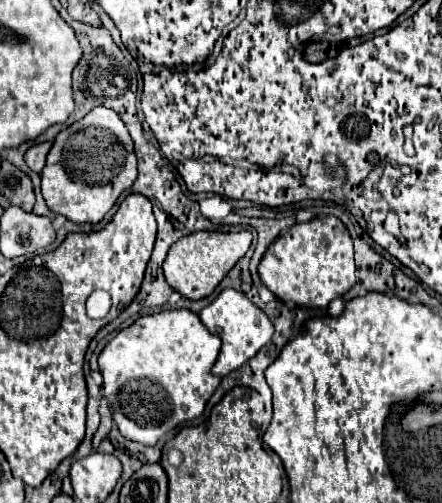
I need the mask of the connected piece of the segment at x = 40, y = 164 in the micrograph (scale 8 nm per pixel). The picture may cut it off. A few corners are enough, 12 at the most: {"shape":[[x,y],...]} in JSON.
{"shape":[[52,142],[28,148],[24,160],[32,172],[42,172]]}

